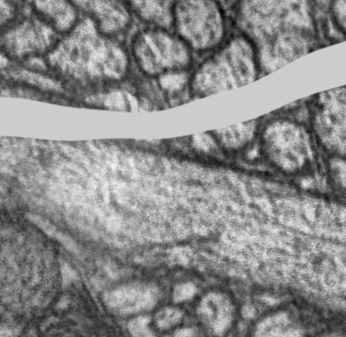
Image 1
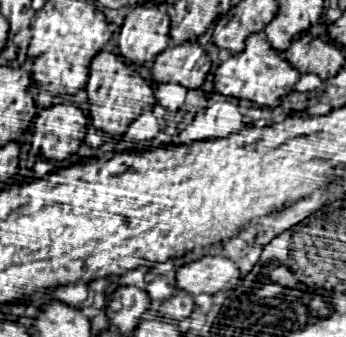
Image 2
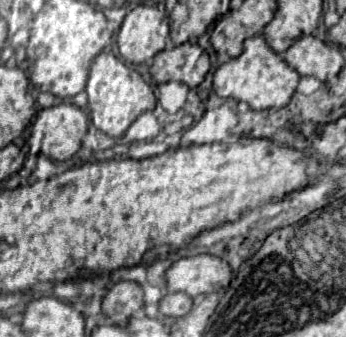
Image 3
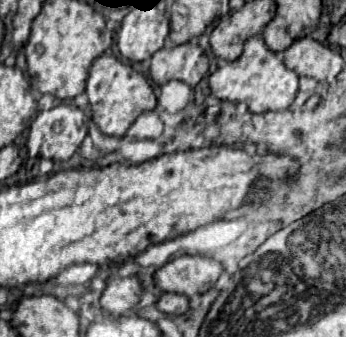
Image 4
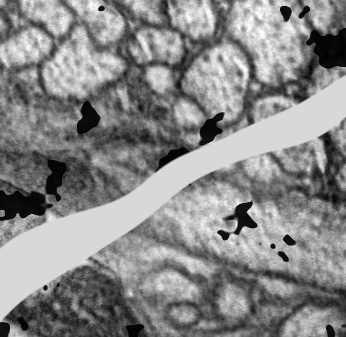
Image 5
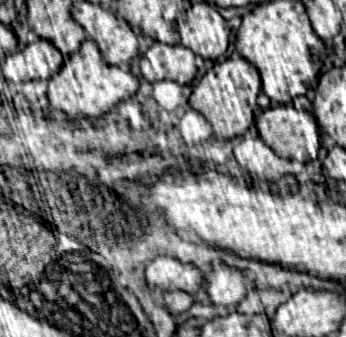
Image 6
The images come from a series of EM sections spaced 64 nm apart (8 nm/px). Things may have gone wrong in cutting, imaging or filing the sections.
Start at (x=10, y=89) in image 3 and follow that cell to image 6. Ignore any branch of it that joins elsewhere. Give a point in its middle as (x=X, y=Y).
(x=342, y=99)

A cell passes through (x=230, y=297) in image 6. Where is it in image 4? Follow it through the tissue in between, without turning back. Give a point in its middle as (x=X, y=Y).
(x=121, y=293)

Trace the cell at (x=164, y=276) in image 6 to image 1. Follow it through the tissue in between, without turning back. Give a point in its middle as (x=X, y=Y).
(x=125, y=301)

